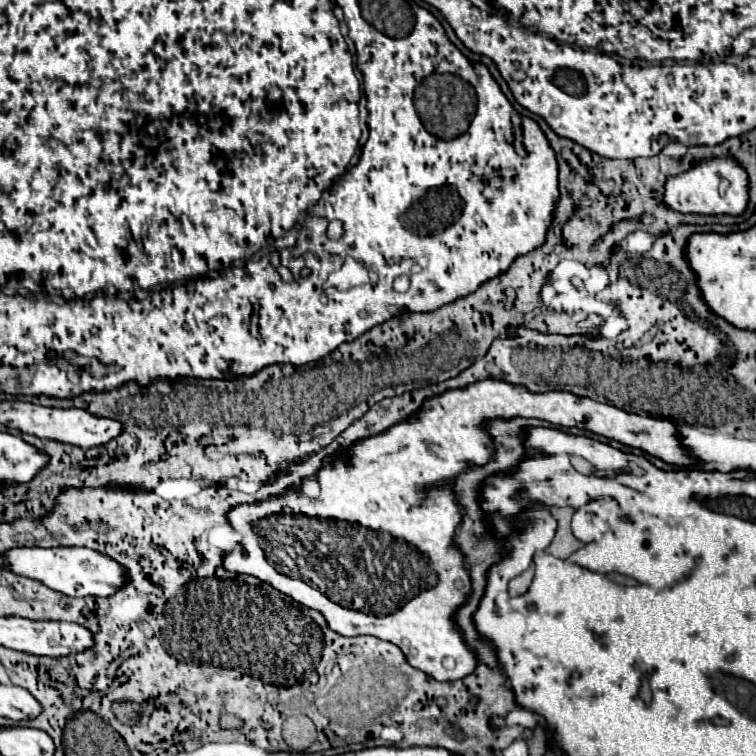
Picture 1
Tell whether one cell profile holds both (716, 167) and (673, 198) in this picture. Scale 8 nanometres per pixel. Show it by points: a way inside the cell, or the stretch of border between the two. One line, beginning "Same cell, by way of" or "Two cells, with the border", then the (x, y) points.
Same cell, by way of (683, 187), (674, 193)

